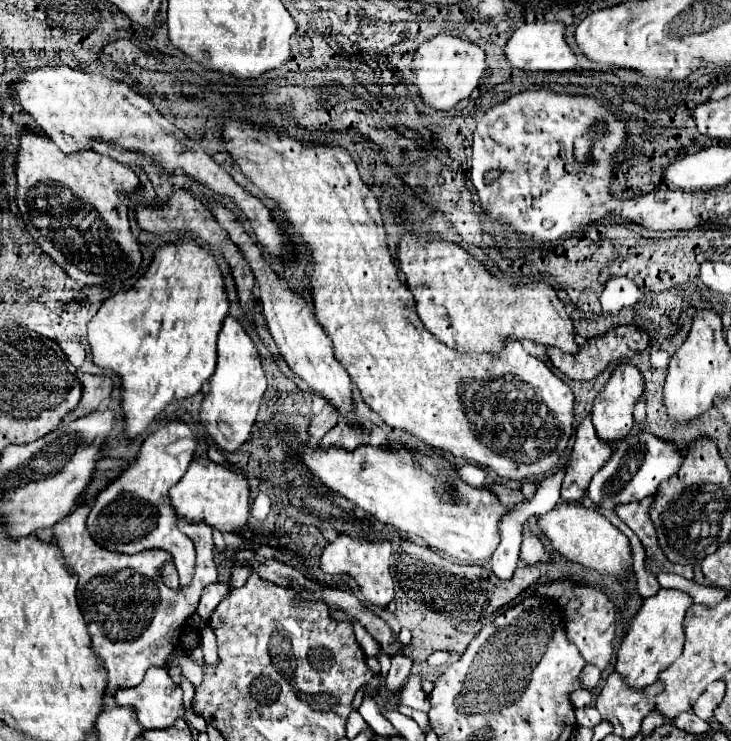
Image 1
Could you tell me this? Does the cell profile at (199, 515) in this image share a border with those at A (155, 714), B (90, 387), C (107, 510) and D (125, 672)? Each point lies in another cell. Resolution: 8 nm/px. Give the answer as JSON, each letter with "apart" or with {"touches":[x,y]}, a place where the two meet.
{"A":"apart","B":"apart","C":{"touches":[173,486]},"D":{"touches":[196,522]}}

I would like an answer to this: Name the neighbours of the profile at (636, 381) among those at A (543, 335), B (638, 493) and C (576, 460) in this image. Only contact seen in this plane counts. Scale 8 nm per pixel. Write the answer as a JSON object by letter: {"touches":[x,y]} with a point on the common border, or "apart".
{"A":"apart","B":{"touches":[622,439]},"C":{"touches":[597,435]}}

